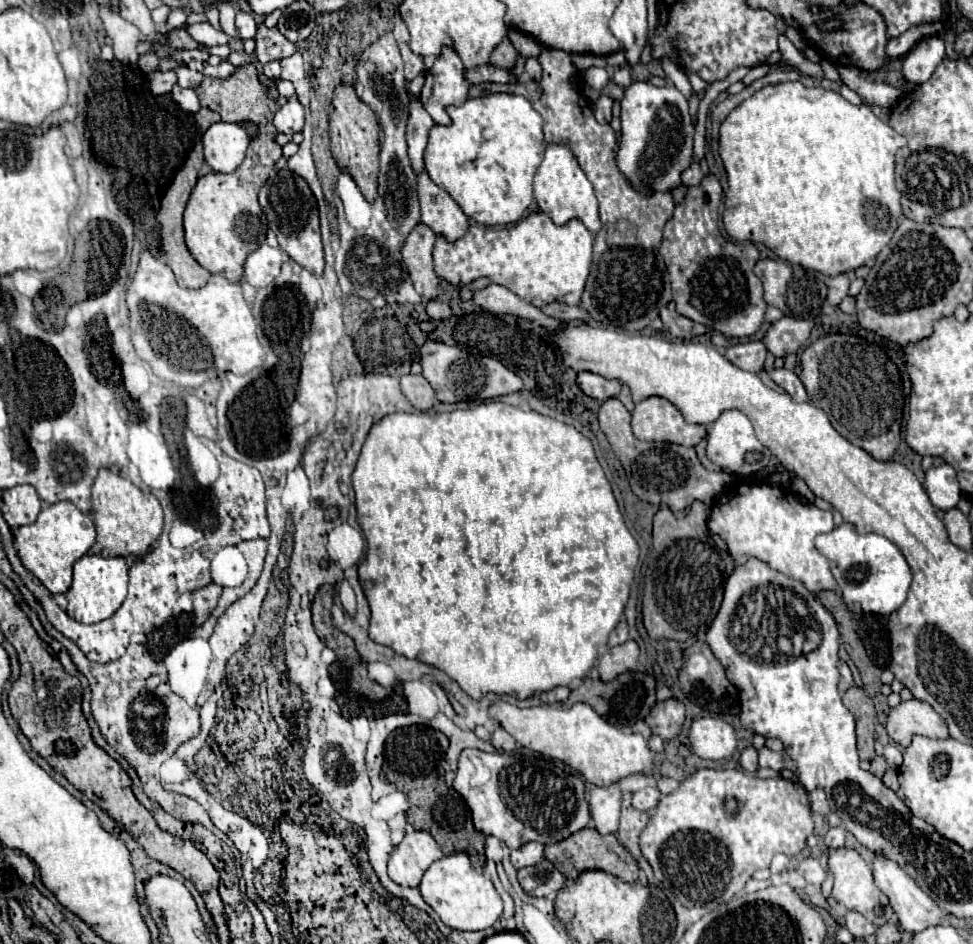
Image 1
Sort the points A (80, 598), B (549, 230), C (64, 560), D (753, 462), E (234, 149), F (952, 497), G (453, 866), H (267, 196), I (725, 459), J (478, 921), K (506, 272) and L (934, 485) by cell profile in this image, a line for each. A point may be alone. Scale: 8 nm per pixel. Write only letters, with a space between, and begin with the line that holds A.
A
B K
C
D I
E
F L
G J
H

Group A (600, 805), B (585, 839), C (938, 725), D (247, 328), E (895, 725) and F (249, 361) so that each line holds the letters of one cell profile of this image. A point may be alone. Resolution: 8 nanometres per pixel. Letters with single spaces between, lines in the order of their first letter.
A
B
C E
D F

